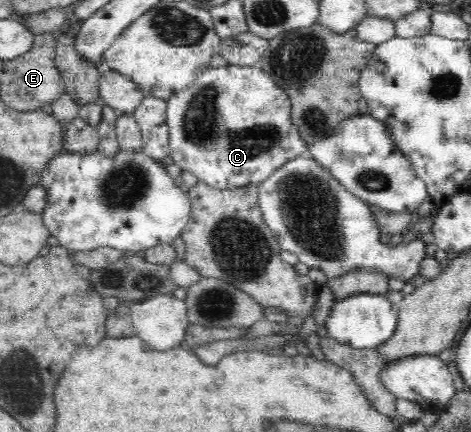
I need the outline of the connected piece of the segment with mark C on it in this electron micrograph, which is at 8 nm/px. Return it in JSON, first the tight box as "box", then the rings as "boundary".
{"box":[167,66,307,190],"boundary":[[[253,66],[209,67],[189,87],[167,99],[171,157],[181,170],[190,171],[209,187],[220,190],[258,185],[289,159],[307,154],[307,145],[291,121],[291,101],[269,75]]]}

